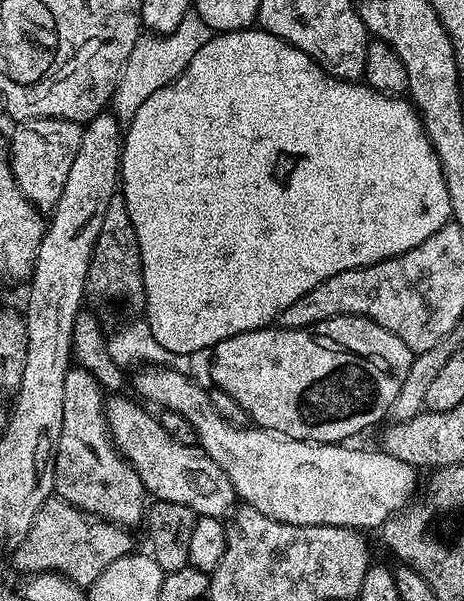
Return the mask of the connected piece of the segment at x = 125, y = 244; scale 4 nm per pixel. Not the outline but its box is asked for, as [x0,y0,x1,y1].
[84,194,146,330]

